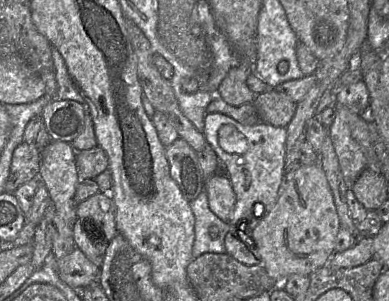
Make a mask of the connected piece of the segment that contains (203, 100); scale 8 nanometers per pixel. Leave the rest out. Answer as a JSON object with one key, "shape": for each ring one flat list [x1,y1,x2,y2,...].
{"shape":[[175,85,173,90,182,114,202,132,207,114,206,108,218,96,218,91,216,95,208,92,189,93,183,89,182,85]]}

